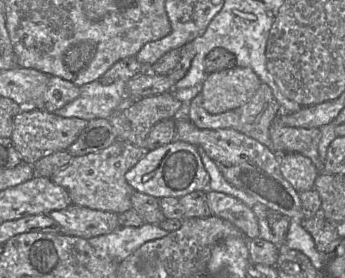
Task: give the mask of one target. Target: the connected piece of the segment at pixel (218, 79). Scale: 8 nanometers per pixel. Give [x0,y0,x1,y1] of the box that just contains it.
[201,67,261,114]

